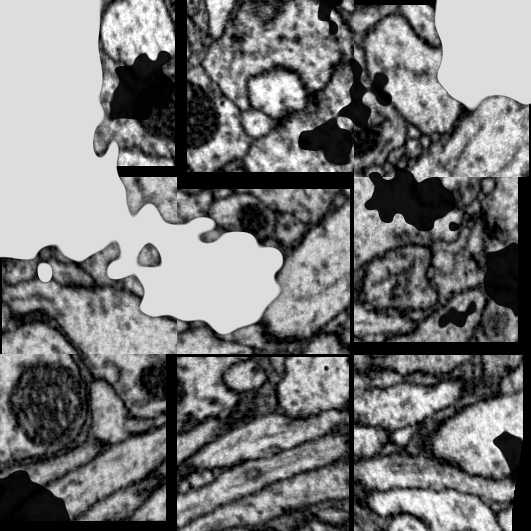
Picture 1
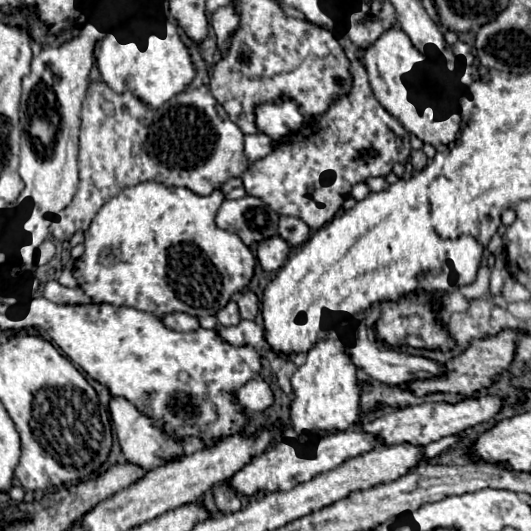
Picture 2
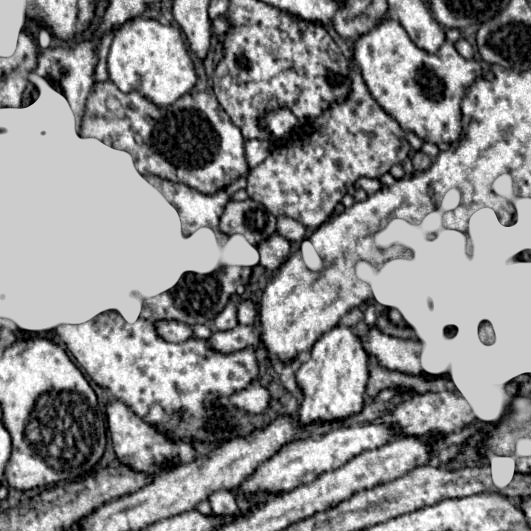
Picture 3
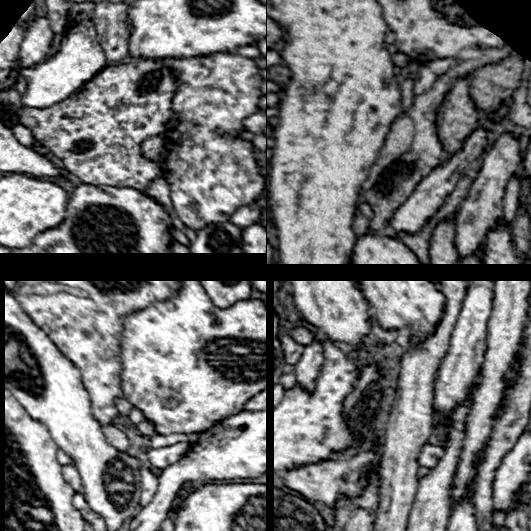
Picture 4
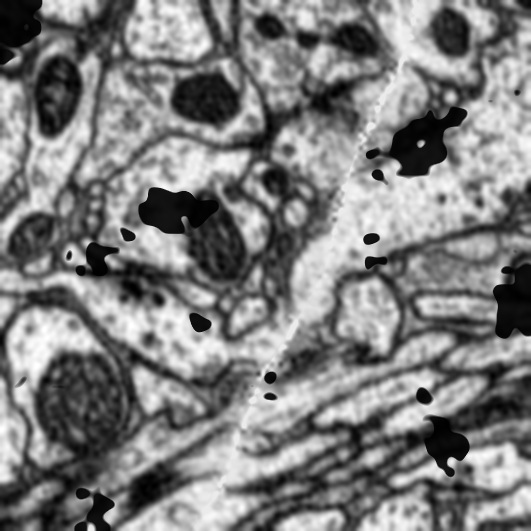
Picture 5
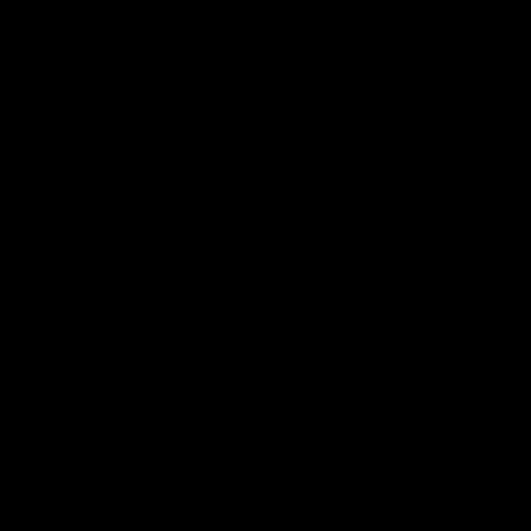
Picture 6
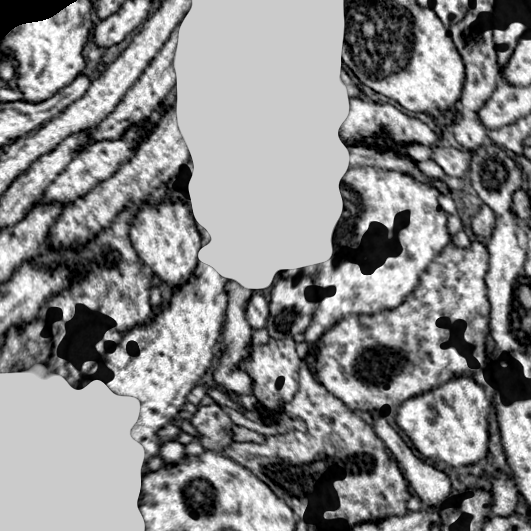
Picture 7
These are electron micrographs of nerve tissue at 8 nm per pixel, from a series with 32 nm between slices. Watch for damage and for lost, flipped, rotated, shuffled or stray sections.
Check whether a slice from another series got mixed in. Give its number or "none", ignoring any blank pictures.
none

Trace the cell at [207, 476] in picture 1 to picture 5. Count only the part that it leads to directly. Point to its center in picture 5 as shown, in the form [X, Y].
[253, 443]

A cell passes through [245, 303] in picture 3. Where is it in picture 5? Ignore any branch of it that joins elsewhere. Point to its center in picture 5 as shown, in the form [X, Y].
[270, 288]

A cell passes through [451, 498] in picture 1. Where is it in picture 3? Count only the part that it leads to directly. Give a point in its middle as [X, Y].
[472, 520]

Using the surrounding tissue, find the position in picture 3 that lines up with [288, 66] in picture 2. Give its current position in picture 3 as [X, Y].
[283, 67]

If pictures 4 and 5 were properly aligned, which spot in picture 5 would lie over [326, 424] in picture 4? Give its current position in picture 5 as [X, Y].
[216, 363]

